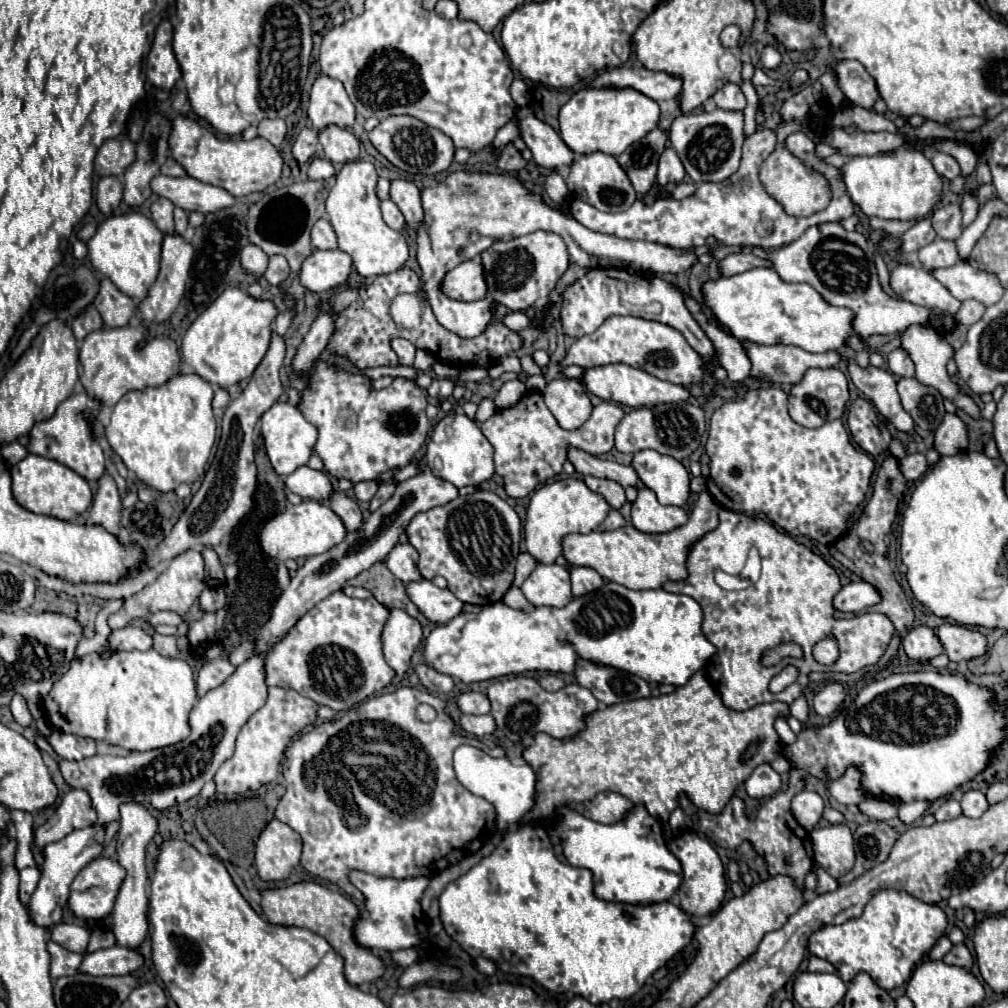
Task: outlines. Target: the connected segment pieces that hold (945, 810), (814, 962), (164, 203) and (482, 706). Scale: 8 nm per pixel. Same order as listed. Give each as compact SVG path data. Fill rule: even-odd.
M945 800L937 810L935 810L935 820L937 822L947 822L947 820L953 820L953 818L959 818L961 816L961 806L957 800Z
M811 958L807 970L809 972L833 972L833 974L837 974L837 970L827 960L821 960L821 958Z
M159 198L151 204L151 218L161 232L173 232L173 208L167 198Z
M465 692L459 696L457 706L463 714L489 714L489 700L479 692Z

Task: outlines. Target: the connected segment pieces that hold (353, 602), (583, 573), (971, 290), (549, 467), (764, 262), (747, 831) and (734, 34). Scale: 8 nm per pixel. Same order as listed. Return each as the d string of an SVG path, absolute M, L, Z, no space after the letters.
M341 590L313 606L293 626L289 636L275 644L265 662L267 686L293 688L321 706L345 712L371 694L383 690L393 670L381 652L381 632L389 610L373 598L349 598Z
M573 566L569 572L571 572L573 596L583 596L585 592L593 592L593 590L601 588L601 584L603 584L603 578L593 568Z
M959 260L951 268L931 270L931 274L949 288L957 300L981 300L985 306L995 304L1003 296L1003 288L997 284L993 274L981 272L969 266L965 260Z
M531 388L521 396L515 406L497 410L489 420L479 424L479 428L495 448L495 472L503 478L505 492L511 498L525 498L539 486L539 482L545 484L545 480L561 474L563 464L567 462L569 448L577 448L593 456L611 452L613 432L621 418L623 410L619 404L601 402L601 406L593 408L591 418L581 428L563 430L545 406L543 394Z
M735 252L735 254L729 254L727 258L721 260L719 268L721 268L721 274L723 276L733 276L733 274L741 274L741 272L747 272L747 270L753 270L757 266L763 266L763 268L771 268L771 260L769 258L759 258L755 254L745 254L745 252Z
M791 769L788 790L777 792L775 796L771 796L759 808L759 814L755 820L749 820L745 816L745 802L739 797L731 798L729 804L719 814L711 814L711 812L699 810L695 806L689 806L691 800L679 800L679 808L685 810L685 814L697 818L695 826L701 828L701 832L705 832L707 838L721 848L737 848L743 840L749 840L753 844L755 852L765 860L769 876L779 876L779 874L789 876L793 880L793 884L803 892L803 896L811 898L811 894L803 888L803 878L813 868L813 846L811 846L811 838L805 832L805 828L801 828L801 824L797 824L795 816L791 814L791 798L803 790L806 782L805 771Z
M725 26L721 32L721 44L723 46L735 46L741 36L741 30L737 26Z

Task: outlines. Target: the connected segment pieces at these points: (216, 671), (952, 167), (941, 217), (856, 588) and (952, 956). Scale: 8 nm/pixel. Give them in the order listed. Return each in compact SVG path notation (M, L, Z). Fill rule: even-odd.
M211 644L205 652L205 658L197 674L197 694L203 696L205 692L221 686L233 672L235 672L235 666L223 656L221 646Z
M935 152L935 154L931 156L931 164L933 164L933 168L937 170L937 174L943 176L943 178L949 178L949 180L951 180L951 178L955 178L955 176L961 174L961 168L959 168L957 160L955 160L953 156L949 156L949 154Z
M945 204L939 206L933 212L933 228L937 232L939 238L945 240L957 240L957 236L961 236L963 232L963 220L961 220L961 206L959 204Z
M859 580L859 582L847 584L845 588L841 588L841 590L835 594L835 598L833 598L833 608L839 610L839 612L857 614L857 612L861 612L861 610L877 604L879 600L881 600L881 598L879 598L879 592L877 592L871 584Z
M957 944L951 948L951 952L947 952L943 956L943 962L945 964L955 964L955 966L961 966L961 968L971 968L973 966L973 958L971 958L971 952L965 944Z

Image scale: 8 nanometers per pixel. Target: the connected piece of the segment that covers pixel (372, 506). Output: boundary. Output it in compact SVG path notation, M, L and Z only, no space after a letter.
M381 484L381 490L375 494L375 498L369 502L369 512L375 512L395 490L395 484Z

